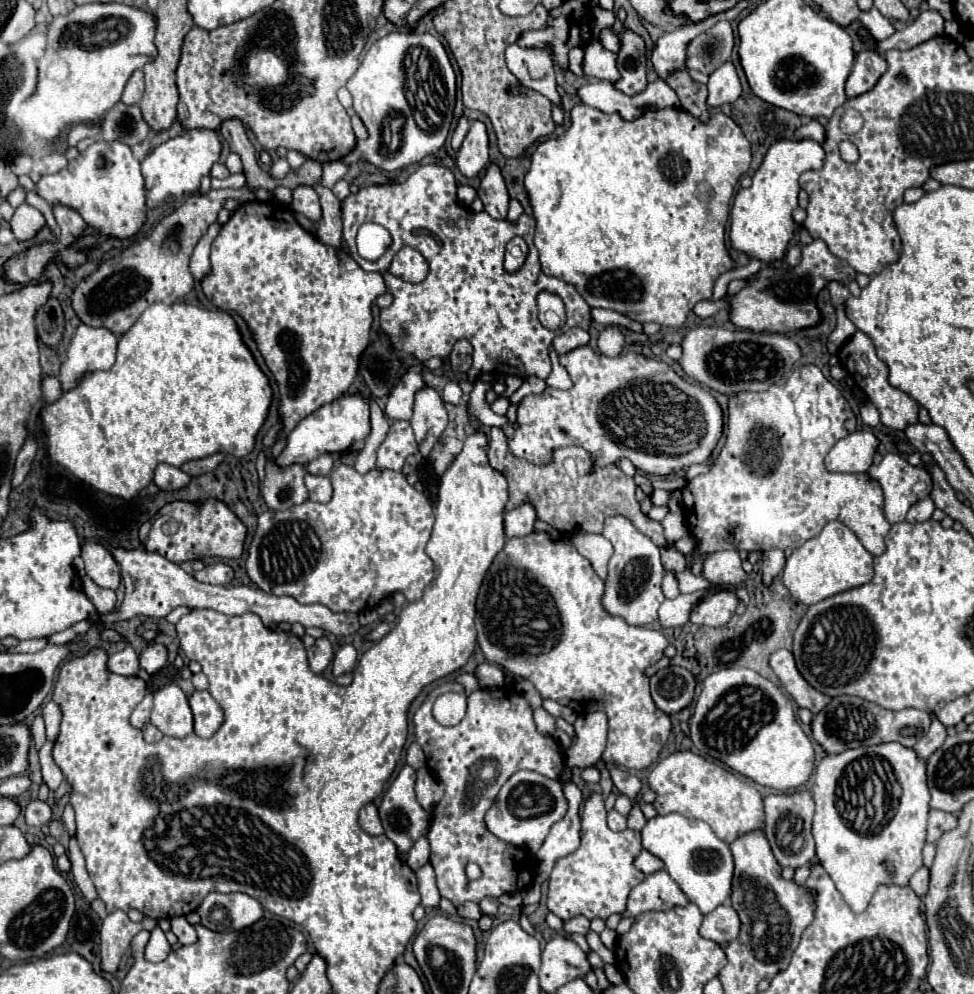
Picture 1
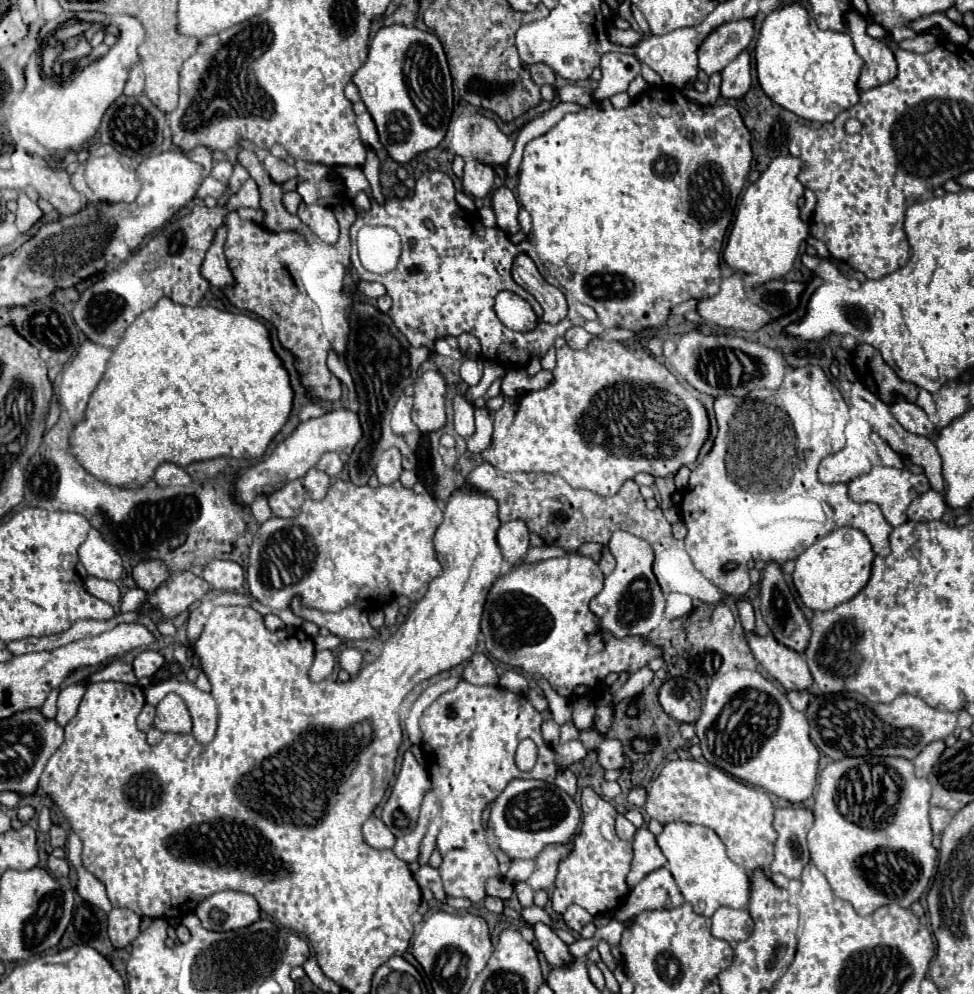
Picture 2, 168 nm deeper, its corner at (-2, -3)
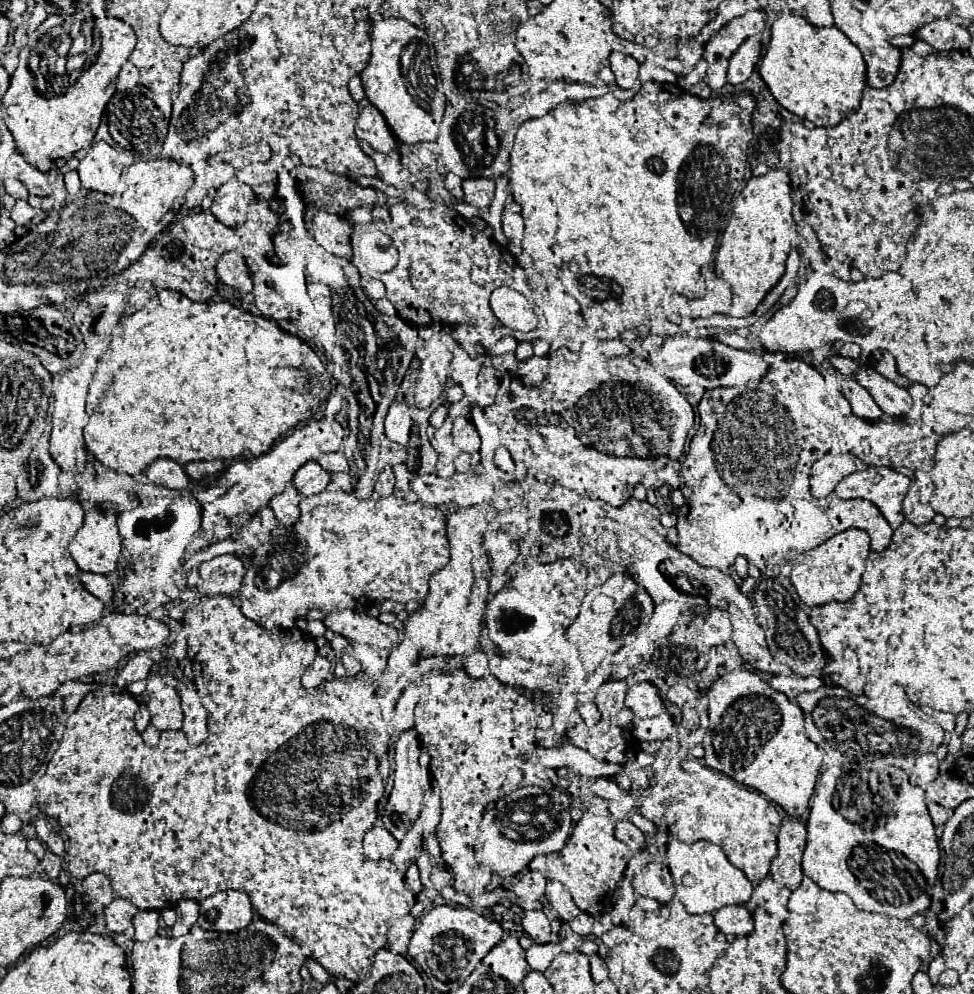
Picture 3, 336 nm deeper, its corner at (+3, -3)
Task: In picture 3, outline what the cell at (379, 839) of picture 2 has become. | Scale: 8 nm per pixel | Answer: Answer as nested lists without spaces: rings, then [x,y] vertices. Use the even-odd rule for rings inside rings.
[[[373,825],[363,837],[363,853],[367,859],[387,859],[397,847],[397,839],[381,825]]]

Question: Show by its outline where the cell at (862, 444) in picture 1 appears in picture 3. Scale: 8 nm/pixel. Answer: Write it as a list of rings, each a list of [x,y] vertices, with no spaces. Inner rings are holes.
[[[825,453],[821,459],[815,461],[811,469],[811,495],[821,499],[833,493],[835,485],[851,475],[857,469],[855,459],[851,455],[833,455]]]

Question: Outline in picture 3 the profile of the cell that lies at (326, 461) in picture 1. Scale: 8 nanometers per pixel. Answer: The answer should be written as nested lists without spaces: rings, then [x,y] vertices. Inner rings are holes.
[[[341,451],[325,453],[325,455],[321,455],[321,459],[317,463],[329,473],[339,473],[339,471],[347,471],[349,469],[349,463],[347,463],[347,459],[343,457]]]

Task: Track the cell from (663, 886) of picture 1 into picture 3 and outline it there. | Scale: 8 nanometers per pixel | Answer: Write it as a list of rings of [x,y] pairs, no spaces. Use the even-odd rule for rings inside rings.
[[[661,857],[637,869],[633,877],[633,887],[639,897],[649,897],[659,903],[669,903],[675,897],[675,883]],[[655,861],[661,861],[661,863],[655,863]]]

